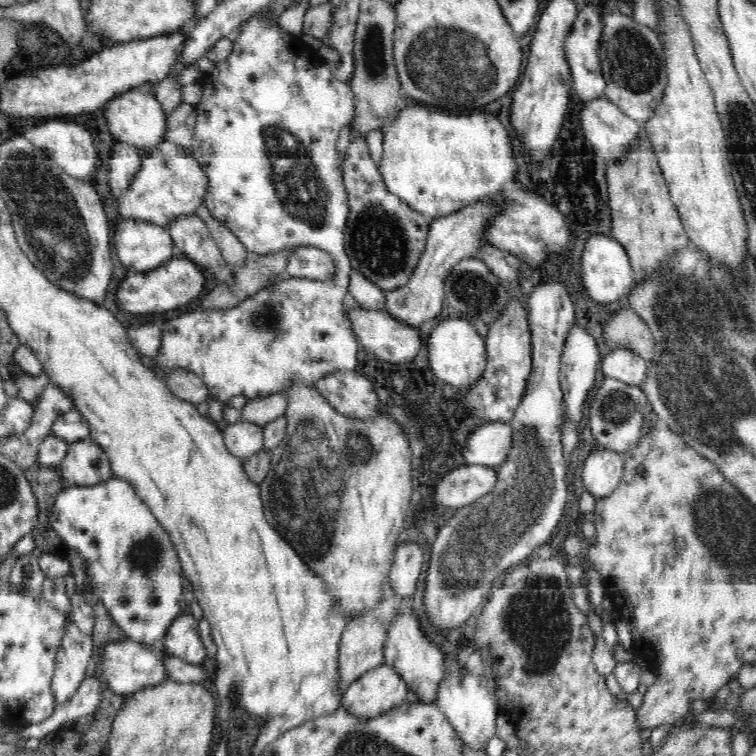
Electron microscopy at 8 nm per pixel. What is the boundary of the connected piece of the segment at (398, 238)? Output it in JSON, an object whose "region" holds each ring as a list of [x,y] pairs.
{"region":[[[352,132],[350,144],[347,146],[346,160],[343,160],[343,180],[349,195],[349,222],[345,228],[345,251],[350,256],[350,264],[354,271],[362,273],[370,282],[382,290],[393,291],[410,280],[429,235],[430,219],[419,212],[412,211],[405,203],[391,195],[383,181],[379,164],[370,156],[370,151],[364,136],[359,132]]]}

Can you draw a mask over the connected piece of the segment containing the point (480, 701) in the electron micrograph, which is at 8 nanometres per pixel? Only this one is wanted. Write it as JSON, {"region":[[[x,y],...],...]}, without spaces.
{"region":[[[448,666],[446,676],[439,682],[434,703],[448,717],[464,745],[476,751],[485,751],[488,740],[496,730],[496,717],[500,710],[496,705],[493,690],[487,685],[487,678],[482,675],[472,676],[462,666]]]}

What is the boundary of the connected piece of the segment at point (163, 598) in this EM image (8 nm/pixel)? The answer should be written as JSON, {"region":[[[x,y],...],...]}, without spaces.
{"region":[[[111,477],[106,483],[89,487],[66,484],[55,498],[49,523],[69,549],[78,550],[78,554],[86,559],[86,573],[90,580],[88,591],[99,596],[110,617],[126,633],[128,639],[153,644],[153,641],[165,638],[174,618],[186,613],[182,597],[184,572],[181,559],[169,533],[128,481]]]}

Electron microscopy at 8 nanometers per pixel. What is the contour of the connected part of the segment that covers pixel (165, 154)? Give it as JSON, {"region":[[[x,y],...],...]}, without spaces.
{"region":[[[164,140],[142,158],[141,170],[132,179],[128,190],[118,198],[118,218],[145,220],[166,229],[174,218],[196,212],[204,201],[206,191],[206,175],[190,151]]]}

